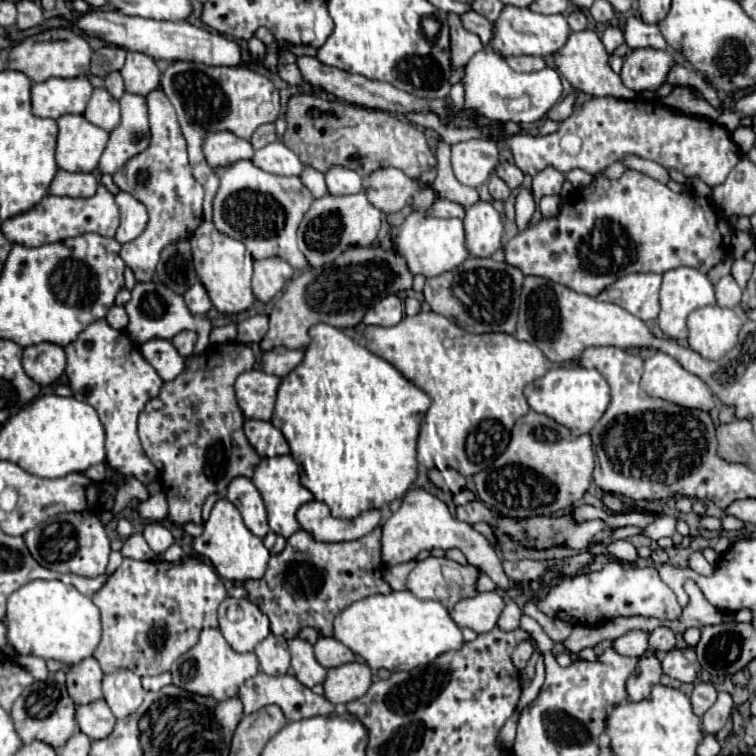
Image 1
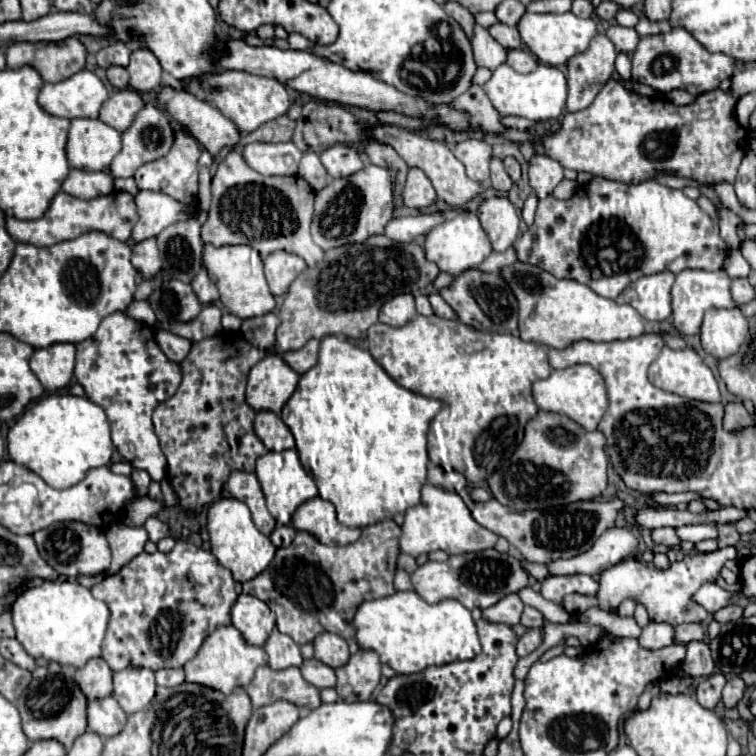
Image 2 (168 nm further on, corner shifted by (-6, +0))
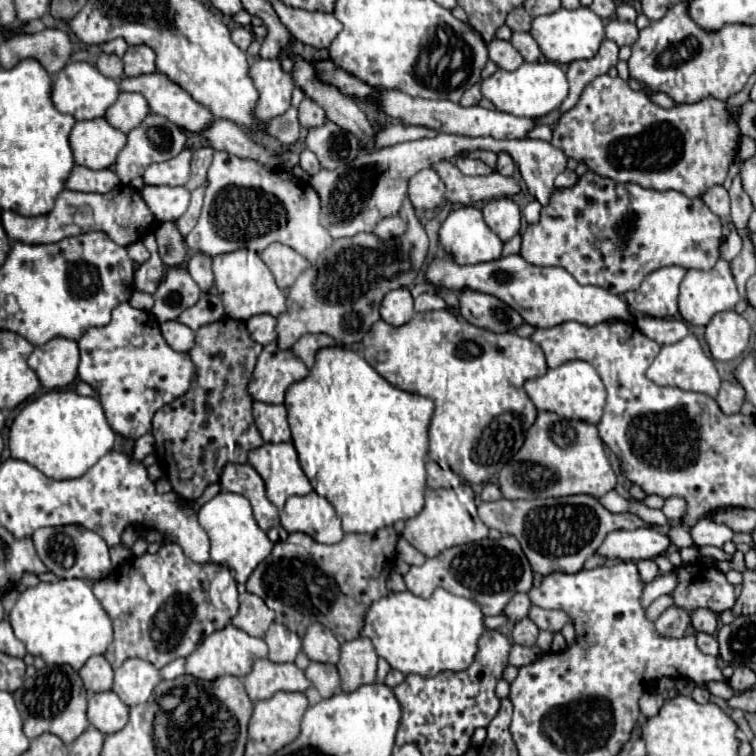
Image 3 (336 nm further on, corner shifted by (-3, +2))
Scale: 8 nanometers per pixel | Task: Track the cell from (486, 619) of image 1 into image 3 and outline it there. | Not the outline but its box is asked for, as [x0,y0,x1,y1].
[505,594,531,622]

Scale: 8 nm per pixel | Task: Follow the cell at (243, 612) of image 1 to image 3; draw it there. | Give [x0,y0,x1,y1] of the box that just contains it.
[231,592,275,638]

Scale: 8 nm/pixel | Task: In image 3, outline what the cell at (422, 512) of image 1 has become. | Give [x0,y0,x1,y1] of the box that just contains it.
[403,484,489,558]

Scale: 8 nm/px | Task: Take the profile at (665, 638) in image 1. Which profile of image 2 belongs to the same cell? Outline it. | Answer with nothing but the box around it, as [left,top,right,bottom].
[674,624,704,644]

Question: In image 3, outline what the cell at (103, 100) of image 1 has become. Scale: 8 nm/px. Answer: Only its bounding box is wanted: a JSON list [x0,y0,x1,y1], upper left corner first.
[105,92,149,134]

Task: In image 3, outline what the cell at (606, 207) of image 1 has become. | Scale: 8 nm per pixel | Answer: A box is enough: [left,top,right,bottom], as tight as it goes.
[521,170,721,296]

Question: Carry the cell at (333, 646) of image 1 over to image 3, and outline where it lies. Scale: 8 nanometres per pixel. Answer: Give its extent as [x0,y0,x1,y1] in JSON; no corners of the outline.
[301,624,339,664]

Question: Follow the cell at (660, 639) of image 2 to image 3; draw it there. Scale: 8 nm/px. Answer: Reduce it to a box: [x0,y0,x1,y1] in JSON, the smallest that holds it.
[655,606,691,638]

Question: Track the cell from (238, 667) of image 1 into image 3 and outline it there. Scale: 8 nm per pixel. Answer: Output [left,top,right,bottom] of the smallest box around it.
[187,624,267,680]

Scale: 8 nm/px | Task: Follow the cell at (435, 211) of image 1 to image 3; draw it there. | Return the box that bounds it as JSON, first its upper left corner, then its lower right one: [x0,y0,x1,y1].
[375,216,405,240]

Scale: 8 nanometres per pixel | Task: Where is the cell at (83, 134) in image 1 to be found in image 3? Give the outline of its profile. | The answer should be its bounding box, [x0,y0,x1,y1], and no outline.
[69,118,127,168]

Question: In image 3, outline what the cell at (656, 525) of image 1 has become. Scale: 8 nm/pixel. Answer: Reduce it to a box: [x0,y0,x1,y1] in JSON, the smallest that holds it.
[691,518,733,546]

